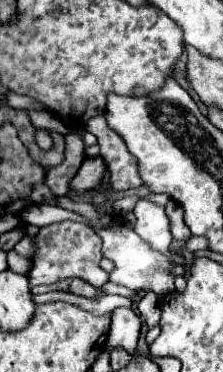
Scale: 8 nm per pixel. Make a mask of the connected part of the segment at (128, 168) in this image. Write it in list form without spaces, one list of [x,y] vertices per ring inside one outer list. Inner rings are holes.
[[[93,117],[87,121],[87,131],[91,131],[99,139],[101,157],[107,161],[109,179],[113,189],[123,191],[141,185],[141,177],[137,173],[137,161],[127,151],[123,139],[107,125],[105,117]]]

